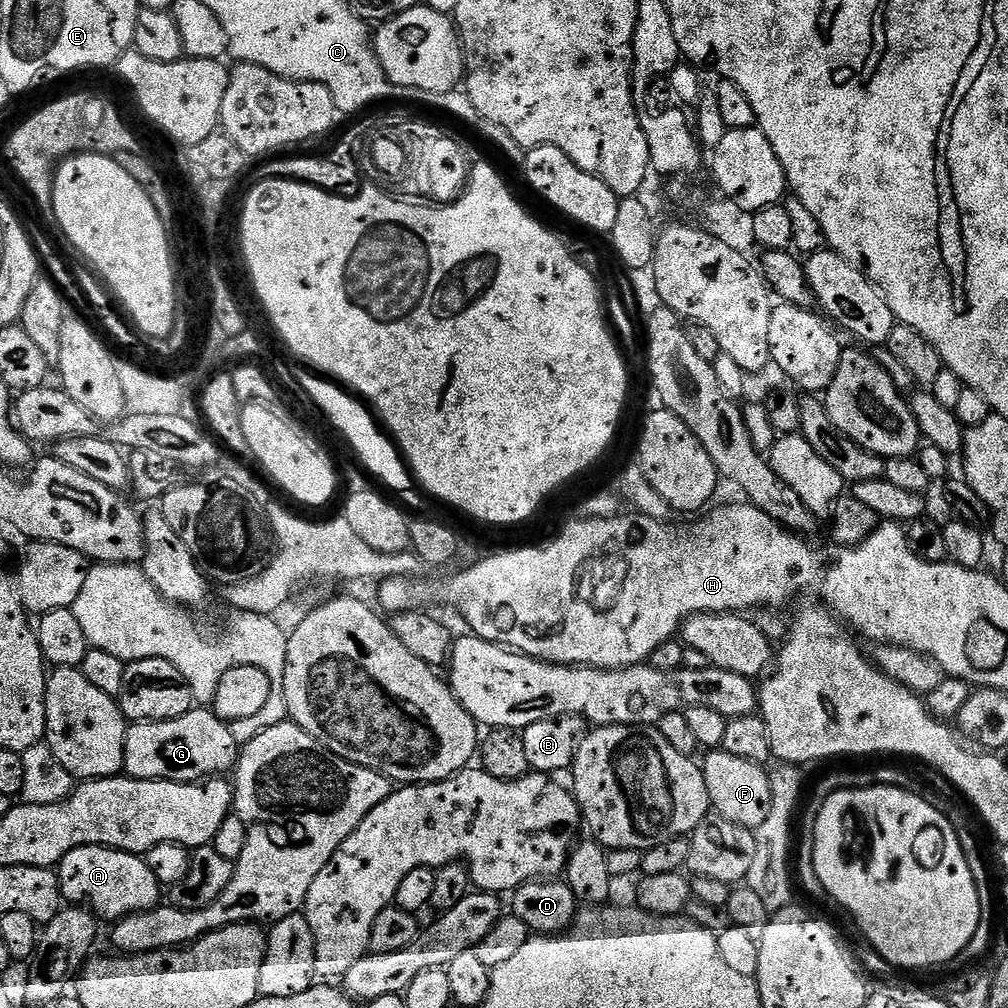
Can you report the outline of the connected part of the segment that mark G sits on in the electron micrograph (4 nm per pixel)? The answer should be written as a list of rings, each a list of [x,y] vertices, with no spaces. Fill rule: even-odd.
[[[204,706],[166,722],[132,724],[124,743],[124,772],[133,780],[169,780],[194,784],[233,771],[238,759],[238,741],[231,727]]]

